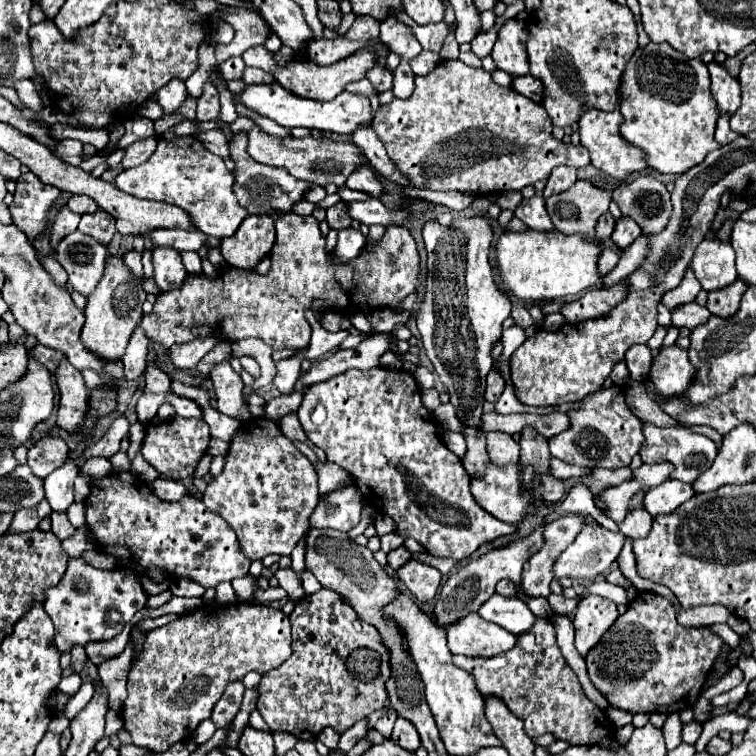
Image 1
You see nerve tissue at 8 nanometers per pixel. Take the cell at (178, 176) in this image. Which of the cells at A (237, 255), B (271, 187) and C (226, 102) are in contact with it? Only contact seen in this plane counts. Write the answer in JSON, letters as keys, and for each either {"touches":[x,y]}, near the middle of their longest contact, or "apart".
{"A":{"touches":[237,228]},"B":{"touches":[237,197]},"C":"apart"}

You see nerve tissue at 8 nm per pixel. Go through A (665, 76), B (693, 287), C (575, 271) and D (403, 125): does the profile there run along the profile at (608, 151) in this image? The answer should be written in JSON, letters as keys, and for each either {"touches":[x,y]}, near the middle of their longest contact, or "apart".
{"A":{"touches":[630,142]},"B":"apart","C":"apart","D":{"touches":[588,152]}}

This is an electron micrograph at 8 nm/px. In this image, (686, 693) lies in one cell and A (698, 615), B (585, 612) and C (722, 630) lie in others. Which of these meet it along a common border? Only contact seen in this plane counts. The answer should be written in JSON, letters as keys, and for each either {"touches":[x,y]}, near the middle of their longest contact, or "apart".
{"A":{"touches":[686,626]},"B":{"touches":[601,636]},"C":{"touches":[717,634]}}

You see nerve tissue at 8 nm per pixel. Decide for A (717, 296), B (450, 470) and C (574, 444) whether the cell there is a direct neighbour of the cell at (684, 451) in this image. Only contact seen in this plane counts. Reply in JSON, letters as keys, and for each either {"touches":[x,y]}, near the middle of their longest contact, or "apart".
{"A":"apart","B":"apart","C":{"touches":[643,439]}}

